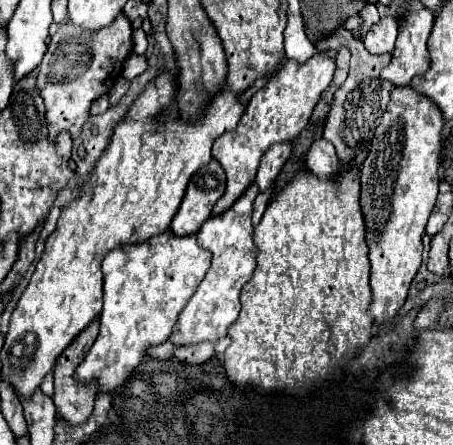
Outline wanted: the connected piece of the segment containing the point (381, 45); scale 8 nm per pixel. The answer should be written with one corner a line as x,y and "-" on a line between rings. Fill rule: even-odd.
382,16
364,36
364,46
370,54
384,54
394,50
398,36
398,20
394,16

